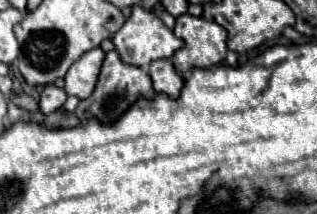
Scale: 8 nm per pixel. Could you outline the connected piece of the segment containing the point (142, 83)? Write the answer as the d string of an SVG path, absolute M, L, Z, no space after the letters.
M109 51L105 61L103 61L103 67L101 67L101 75L99 75L99 81L95 85L95 91L79 101L77 109L75 109L75 115L79 119L99 119L101 125L113 125L113 121L117 121L117 117L121 117L121 113L125 113L125 109L129 109L129 105L133 101L137 101L137 97L149 97L153 99L155 97L155 91L151 87L151 77L139 69L139 67L133 67L133 65L125 65L117 51Z

